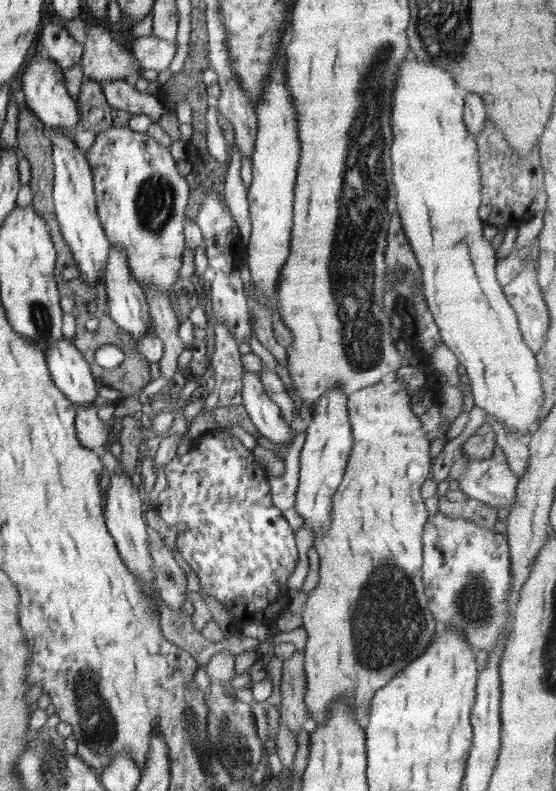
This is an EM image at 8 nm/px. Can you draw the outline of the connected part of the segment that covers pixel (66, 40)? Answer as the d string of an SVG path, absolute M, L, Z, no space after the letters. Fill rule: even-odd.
M48 22L42 28L41 40L44 52L63 69L82 63L83 46L62 25Z

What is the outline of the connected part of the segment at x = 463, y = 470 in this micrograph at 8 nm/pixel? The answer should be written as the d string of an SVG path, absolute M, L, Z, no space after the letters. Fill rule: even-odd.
M456 453L453 461L449 476L458 480L460 490L466 496L492 506L496 514L501 509L513 507L519 478L510 470L507 462L496 462L490 457L469 463L459 453Z

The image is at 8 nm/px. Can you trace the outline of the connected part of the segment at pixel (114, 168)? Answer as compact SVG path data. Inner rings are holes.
M112 125L98 133L90 150L85 152L88 166L92 169L97 211L111 246L127 252L127 264L141 286L152 286L169 297L178 278L182 252L186 247L184 225L188 204L191 198L195 198L190 194L185 176L178 173L170 150L155 142L147 133Z

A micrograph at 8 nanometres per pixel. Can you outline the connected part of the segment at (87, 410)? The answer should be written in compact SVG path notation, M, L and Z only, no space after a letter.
M80 405L75 411L75 429L82 446L99 450L109 442L106 424L97 415L98 408Z

